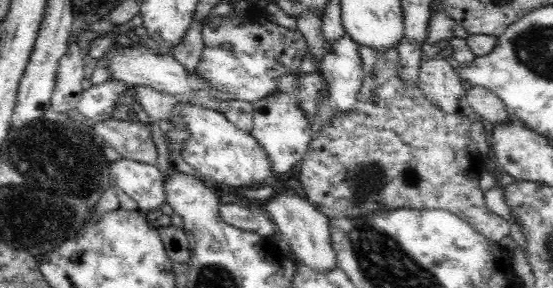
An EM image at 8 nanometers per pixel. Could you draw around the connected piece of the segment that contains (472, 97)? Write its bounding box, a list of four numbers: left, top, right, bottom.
[465,85,510,122]

